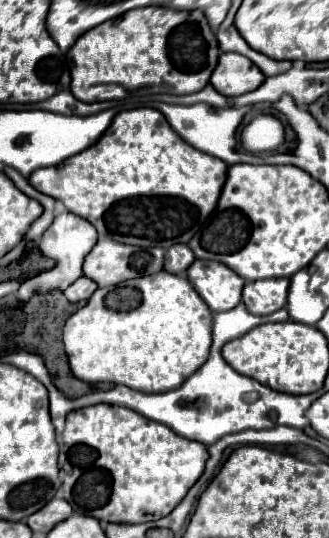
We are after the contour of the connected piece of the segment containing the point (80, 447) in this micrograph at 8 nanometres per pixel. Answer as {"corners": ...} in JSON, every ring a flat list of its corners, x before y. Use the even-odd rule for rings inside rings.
{"corners":[[95,404,81,410,73,410,67,416,67,426,63,432,63,454,61,460,69,464,85,464,83,474,73,486,73,502,93,518,101,522,151,522,167,516,187,494,187,490,199,480,209,458,207,448,201,442,185,440,177,436,169,426,151,422,145,416,113,404]]}

